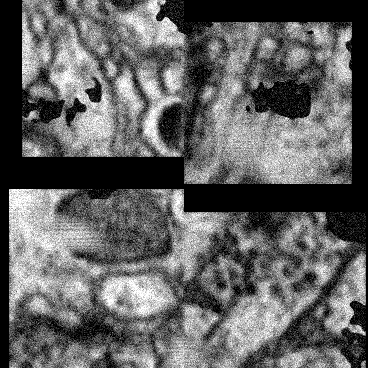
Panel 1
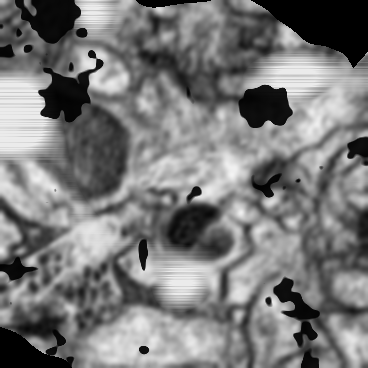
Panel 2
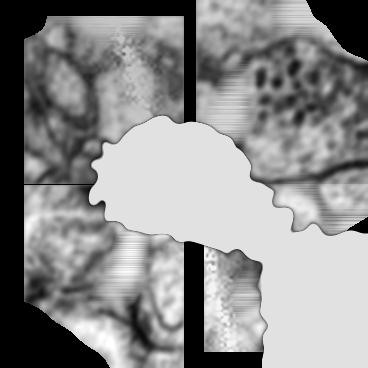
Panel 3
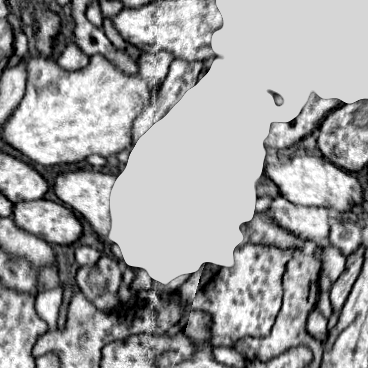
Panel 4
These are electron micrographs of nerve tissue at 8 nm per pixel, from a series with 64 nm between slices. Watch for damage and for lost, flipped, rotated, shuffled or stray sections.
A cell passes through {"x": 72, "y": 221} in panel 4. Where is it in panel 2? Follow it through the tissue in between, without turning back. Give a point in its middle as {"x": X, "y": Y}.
{"x": 356, "y": 288}

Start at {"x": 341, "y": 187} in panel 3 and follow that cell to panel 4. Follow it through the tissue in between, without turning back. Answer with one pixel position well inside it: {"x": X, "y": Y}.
{"x": 347, "y": 141}

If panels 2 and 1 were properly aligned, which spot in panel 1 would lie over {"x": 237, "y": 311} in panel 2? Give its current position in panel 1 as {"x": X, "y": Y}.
{"x": 115, "y": 71}

